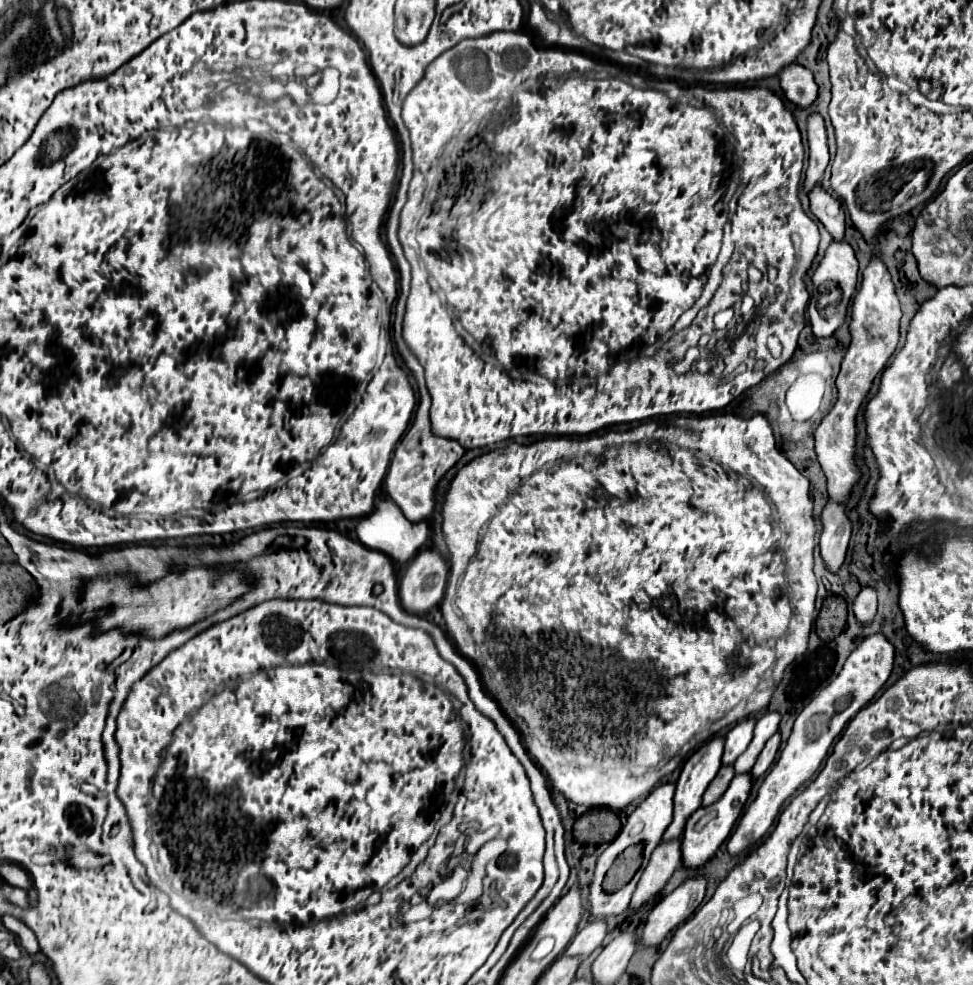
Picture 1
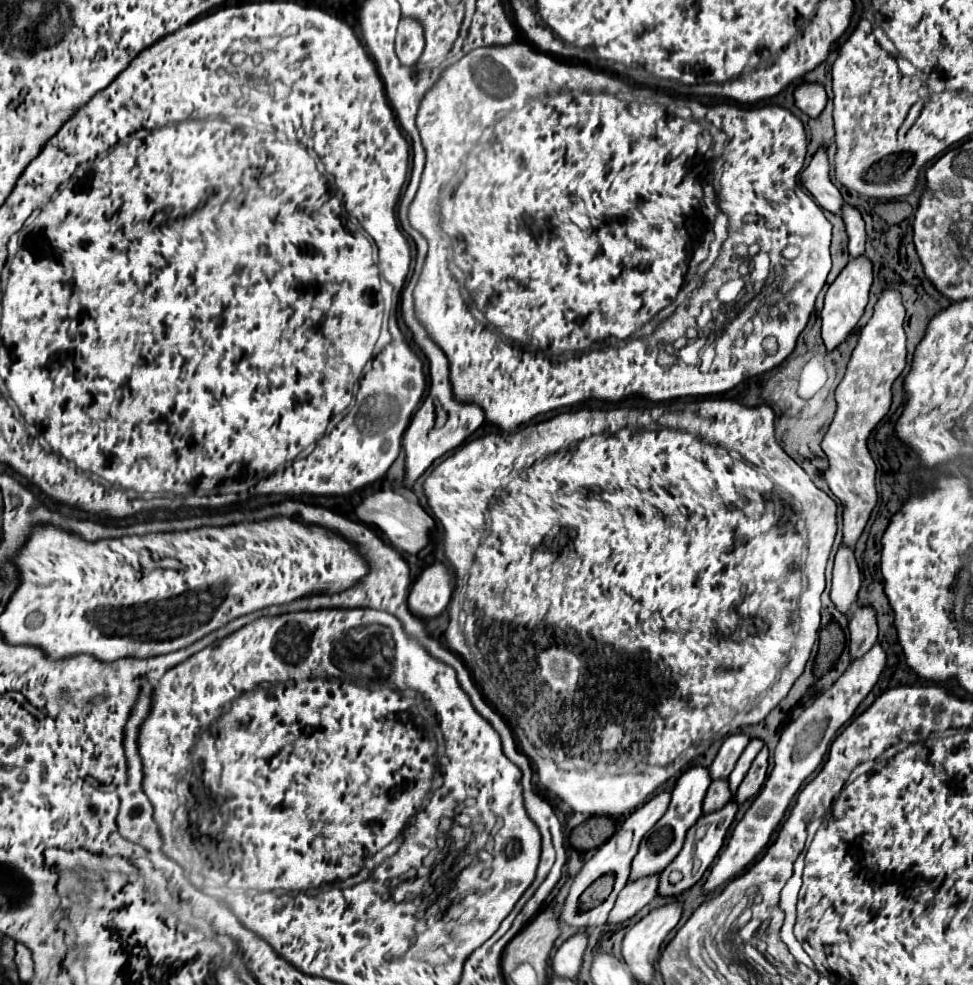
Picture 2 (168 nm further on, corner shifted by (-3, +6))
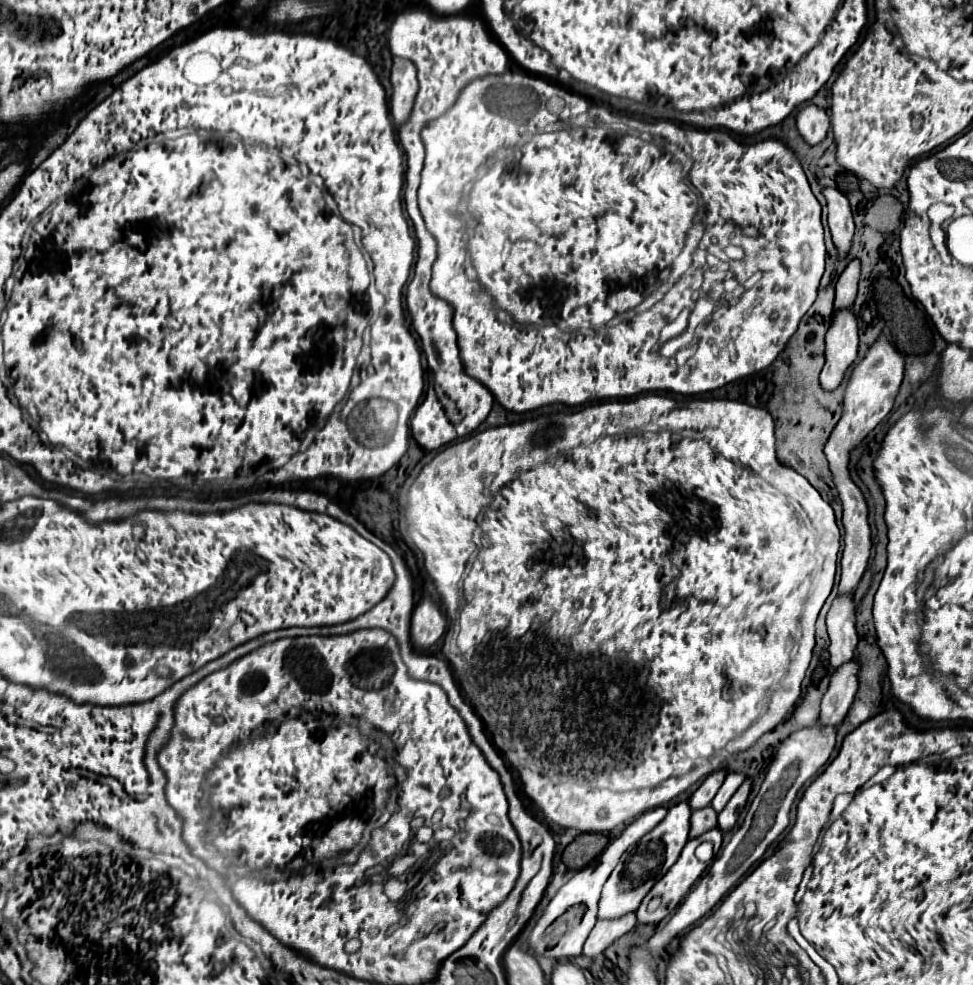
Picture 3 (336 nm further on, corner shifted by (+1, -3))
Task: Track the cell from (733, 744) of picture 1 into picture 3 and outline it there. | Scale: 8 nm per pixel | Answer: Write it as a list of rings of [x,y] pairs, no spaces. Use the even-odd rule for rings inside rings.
[[[716,770],[716,772],[712,772],[710,776],[706,776],[706,780],[704,780],[704,782],[698,786],[698,790],[690,796],[690,806],[692,806],[692,810],[698,810],[698,808],[708,806],[708,804],[712,802],[712,798],[714,798],[716,792],[718,792],[718,788],[722,786],[726,774],[728,774],[728,770]]]

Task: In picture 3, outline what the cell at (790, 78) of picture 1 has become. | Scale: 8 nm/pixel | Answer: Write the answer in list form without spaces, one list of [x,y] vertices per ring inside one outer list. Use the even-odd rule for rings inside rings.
[[[808,104],[798,112],[796,126],[798,126],[798,132],[804,136],[804,140],[814,146],[824,140],[828,128],[830,128],[830,118],[822,108]]]

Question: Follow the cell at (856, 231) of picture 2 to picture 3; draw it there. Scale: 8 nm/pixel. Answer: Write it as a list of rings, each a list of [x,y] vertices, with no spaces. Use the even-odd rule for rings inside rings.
[[[852,258],[846,266],[846,270],[840,274],[836,282],[836,300],[834,308],[852,308],[856,292],[858,292],[858,278],[860,278],[860,260]]]

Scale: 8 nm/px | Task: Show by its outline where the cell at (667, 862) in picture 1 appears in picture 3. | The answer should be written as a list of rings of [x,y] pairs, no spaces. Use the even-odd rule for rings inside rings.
[[[636,912],[624,914],[620,918],[612,918],[612,920],[598,920],[584,944],[584,954],[592,956],[592,958],[602,954],[614,940],[618,940],[620,936],[630,932],[636,926],[636,922],[638,922]]]

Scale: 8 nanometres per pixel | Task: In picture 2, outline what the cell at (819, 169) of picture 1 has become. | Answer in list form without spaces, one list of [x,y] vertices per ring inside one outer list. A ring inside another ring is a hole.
[[[820,149],[814,159],[810,161],[810,165],[802,171],[800,175],[804,187],[812,193],[812,197],[816,199],[816,203],[834,213],[834,215],[840,215],[842,213],[842,205],[844,205],[844,199],[842,199],[842,193],[840,189],[832,183],[832,177],[830,177],[830,167],[828,167],[828,157],[824,153],[824,149]]]

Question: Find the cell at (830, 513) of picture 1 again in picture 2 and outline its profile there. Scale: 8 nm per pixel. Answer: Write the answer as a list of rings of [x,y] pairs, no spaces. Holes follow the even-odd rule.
[[[842,545],[836,553],[832,591],[830,591],[830,599],[840,613],[850,615],[852,605],[858,599],[860,583],[862,583],[862,577],[860,577],[860,567],[854,559],[854,551],[850,547]]]

